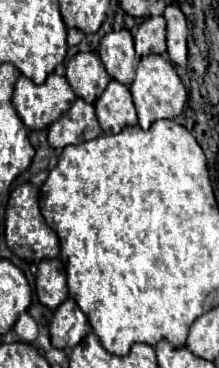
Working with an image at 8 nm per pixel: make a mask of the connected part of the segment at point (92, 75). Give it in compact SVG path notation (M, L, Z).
M78 53L66 63L66 79L76 97L94 103L110 83L110 75L96 53Z

